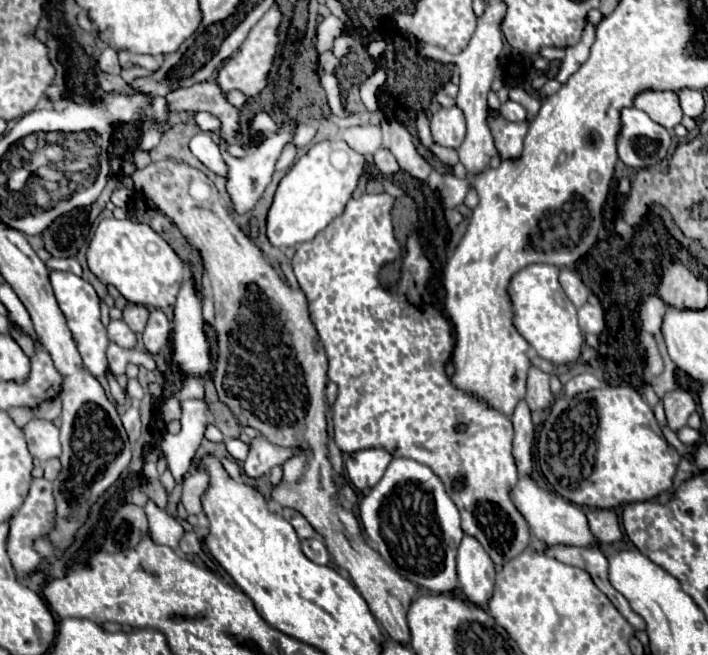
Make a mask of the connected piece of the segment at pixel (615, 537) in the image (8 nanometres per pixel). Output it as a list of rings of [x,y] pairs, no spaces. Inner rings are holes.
[[[588,510],[586,512],[590,532],[600,544],[614,544],[622,540],[622,530],[618,516],[610,510]]]

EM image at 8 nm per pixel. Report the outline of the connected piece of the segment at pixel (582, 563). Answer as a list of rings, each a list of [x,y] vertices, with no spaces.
[[[554,544],[554,546],[546,546],[544,554],[550,558],[556,558],[568,566],[576,566],[580,570],[586,570],[594,584],[608,596],[608,600],[616,606],[616,610],[636,628],[636,630],[644,630],[644,620],[632,612],[628,600],[616,592],[612,588],[612,584],[608,582],[608,562],[606,556],[596,550],[596,548],[580,548],[580,546],[566,546],[566,544]]]

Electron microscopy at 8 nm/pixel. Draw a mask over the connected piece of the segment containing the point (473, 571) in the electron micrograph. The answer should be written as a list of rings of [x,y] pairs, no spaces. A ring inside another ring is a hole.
[[[464,534],[458,546],[456,564],[458,564],[460,588],[466,600],[476,606],[484,606],[492,596],[496,572],[492,558],[486,554],[482,544],[474,536]]]

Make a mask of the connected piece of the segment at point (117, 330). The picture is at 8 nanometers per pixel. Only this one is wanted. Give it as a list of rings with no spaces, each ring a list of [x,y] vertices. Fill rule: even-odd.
[[[112,320],[106,328],[108,332],[108,340],[116,342],[122,348],[132,348],[136,346],[136,334],[128,328],[128,324],[124,320]]]

